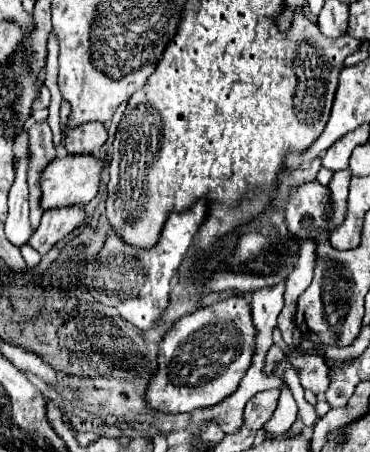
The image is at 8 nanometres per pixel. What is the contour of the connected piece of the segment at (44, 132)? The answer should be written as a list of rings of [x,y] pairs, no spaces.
[[[37,122],[29,126],[29,150],[31,150],[31,162],[29,162],[29,206],[31,206],[31,226],[39,226],[41,210],[39,210],[39,174],[43,172],[45,162],[55,158],[55,146],[51,140],[51,128],[47,122]]]

